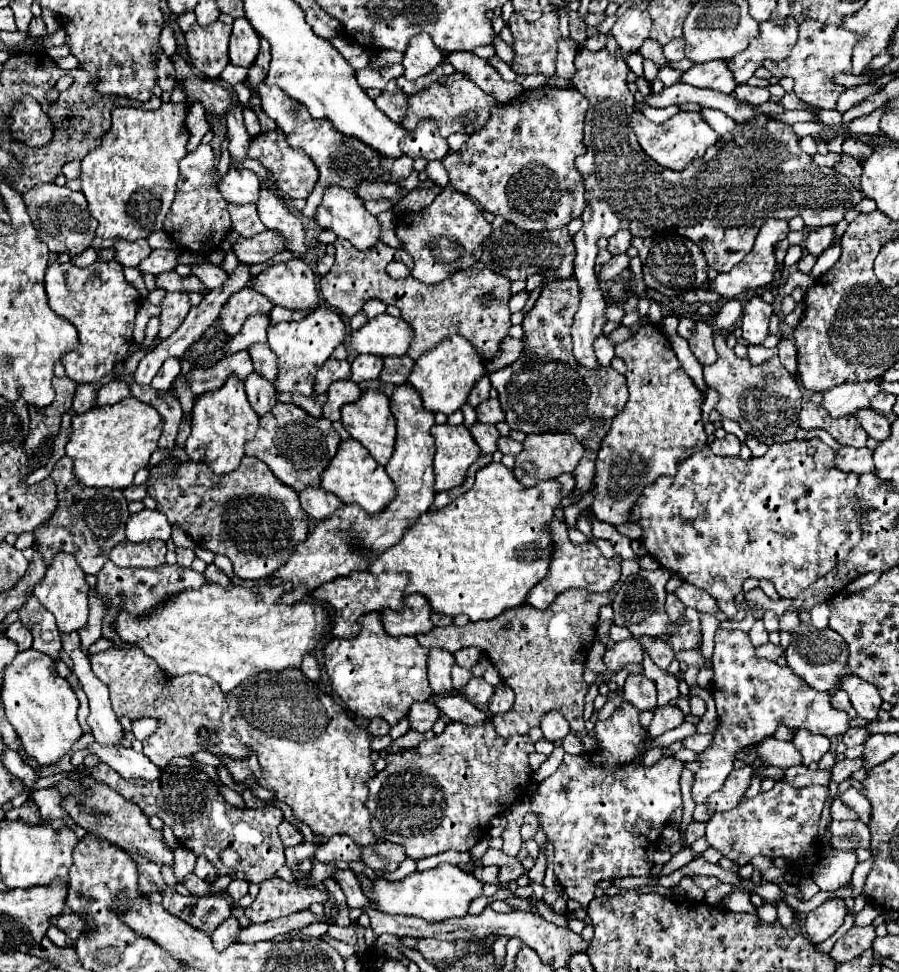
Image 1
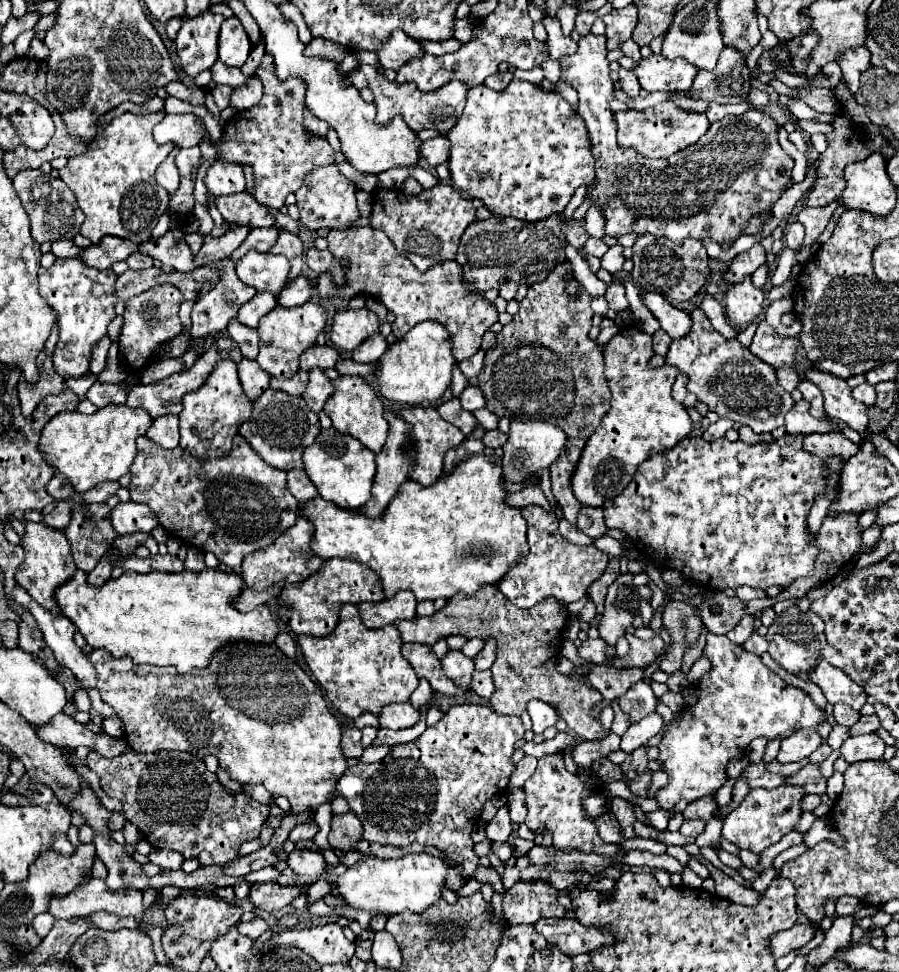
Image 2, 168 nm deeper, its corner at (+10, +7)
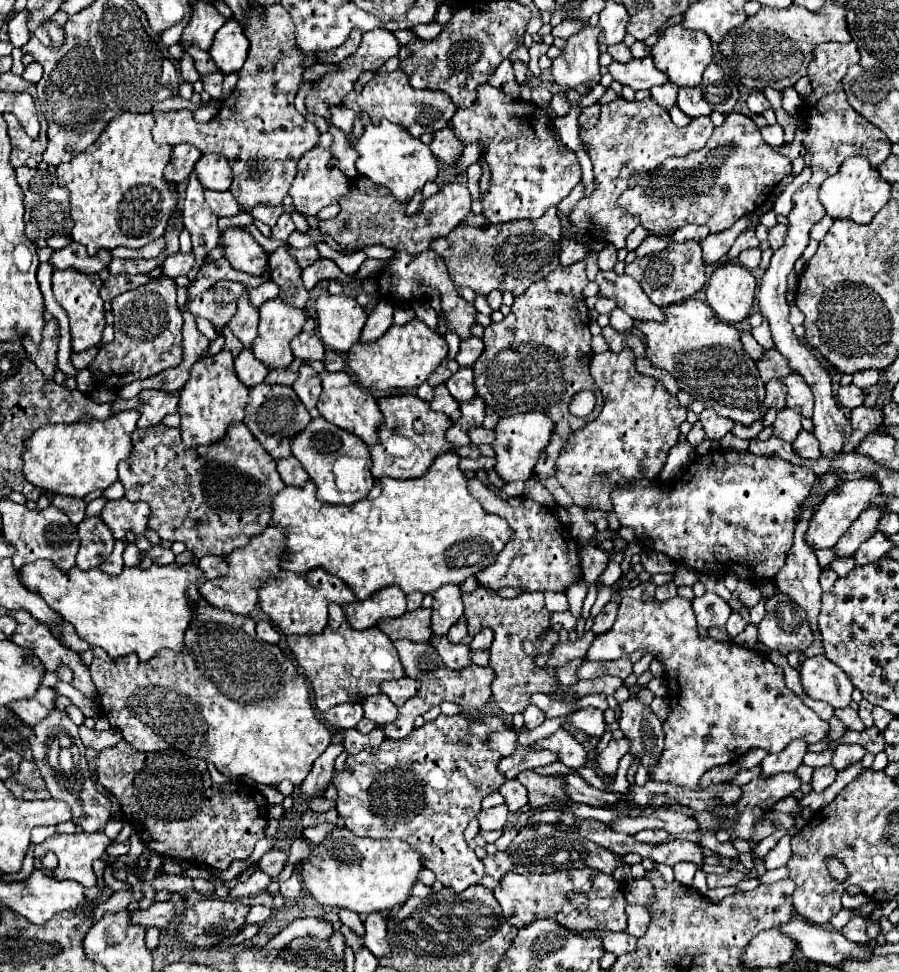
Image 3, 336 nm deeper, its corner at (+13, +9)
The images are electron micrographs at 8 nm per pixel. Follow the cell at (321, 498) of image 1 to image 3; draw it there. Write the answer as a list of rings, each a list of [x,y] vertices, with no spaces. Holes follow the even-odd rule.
[[[295,456],[277,460],[277,472],[281,474],[281,478],[287,486],[303,486],[305,480],[309,480],[307,472],[303,470],[301,462]]]

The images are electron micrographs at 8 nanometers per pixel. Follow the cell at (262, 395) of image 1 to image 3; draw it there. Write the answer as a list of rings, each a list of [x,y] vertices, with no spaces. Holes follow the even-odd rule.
[[[243,348],[243,352],[235,358],[235,372],[237,378],[247,386],[257,386],[265,380],[265,376],[269,374],[269,370],[253,356],[253,352],[249,348]]]

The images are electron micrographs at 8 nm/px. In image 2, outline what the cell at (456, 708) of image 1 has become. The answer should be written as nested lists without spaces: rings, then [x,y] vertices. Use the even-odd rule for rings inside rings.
[[[422,678],[420,680],[420,684],[418,684],[418,688],[412,692],[412,696],[410,696],[410,704],[414,706],[414,708],[420,708],[420,706],[424,706],[426,702],[430,702],[432,700],[432,688],[430,688],[430,684]]]

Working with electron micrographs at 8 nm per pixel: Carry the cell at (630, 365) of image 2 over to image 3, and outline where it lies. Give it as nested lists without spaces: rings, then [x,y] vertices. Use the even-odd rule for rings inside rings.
[[[627,348],[619,354],[607,350],[595,354],[591,360],[593,380],[605,400],[603,410],[597,420],[567,438],[567,446],[555,462],[555,478],[569,492],[573,504],[581,508],[609,512],[613,510],[611,492],[621,478],[657,478],[667,462],[669,450],[677,444],[679,426],[687,418],[687,408],[657,378],[639,374],[633,362],[635,356]]]

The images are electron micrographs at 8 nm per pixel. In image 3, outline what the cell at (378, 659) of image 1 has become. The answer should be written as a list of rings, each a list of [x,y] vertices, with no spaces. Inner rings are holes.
[[[339,604],[329,606],[329,622],[325,632],[317,636],[287,636],[287,644],[297,664],[303,668],[303,674],[313,690],[315,706],[321,712],[345,702],[363,702],[367,696],[379,694],[381,682],[405,676],[389,636],[385,636],[377,626],[363,632],[353,630]]]

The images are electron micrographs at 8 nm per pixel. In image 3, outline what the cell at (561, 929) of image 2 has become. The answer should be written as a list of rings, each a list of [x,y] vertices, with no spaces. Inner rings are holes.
[[[601,932],[601,938],[605,944],[605,950],[617,956],[637,950],[637,940],[627,932]]]

